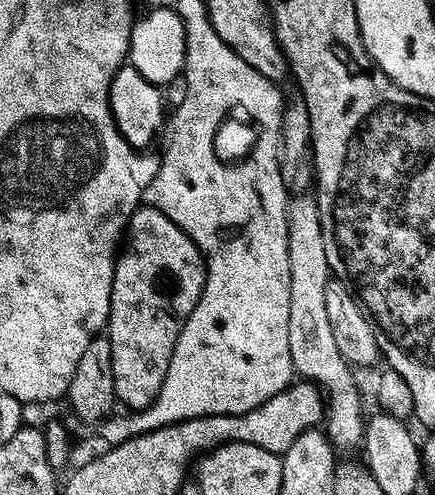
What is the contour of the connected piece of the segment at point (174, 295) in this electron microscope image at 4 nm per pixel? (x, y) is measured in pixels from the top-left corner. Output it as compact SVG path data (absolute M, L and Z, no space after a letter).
M141 206L136 209L135 212L132 213L132 217L128 219L128 226L126 229L126 239L122 244L122 251L116 257L116 269L114 270L114 282L112 283L112 297L110 298L110 314L108 315L108 322L106 325L106 335L108 341L110 342L110 350L112 351L112 361L114 362L114 390L116 391L116 399L122 405L125 404L125 409L128 410L143 410L145 408L150 407L153 402L158 398L158 394L162 390L162 382L166 382L166 370L170 366L170 358L174 354L174 346L178 342L178 334L182 330L182 326L188 321L190 318L190 314L193 310L198 306L198 302L202 298L202 290L204 289L204 281L206 279L206 257L203 252L200 251L200 248L192 239L190 239L187 234L185 234L181 228L178 226L174 226L174 222L170 222L170 218L166 218L166 214L162 214L162 210L154 210L153 208L149 208L147 206Z

